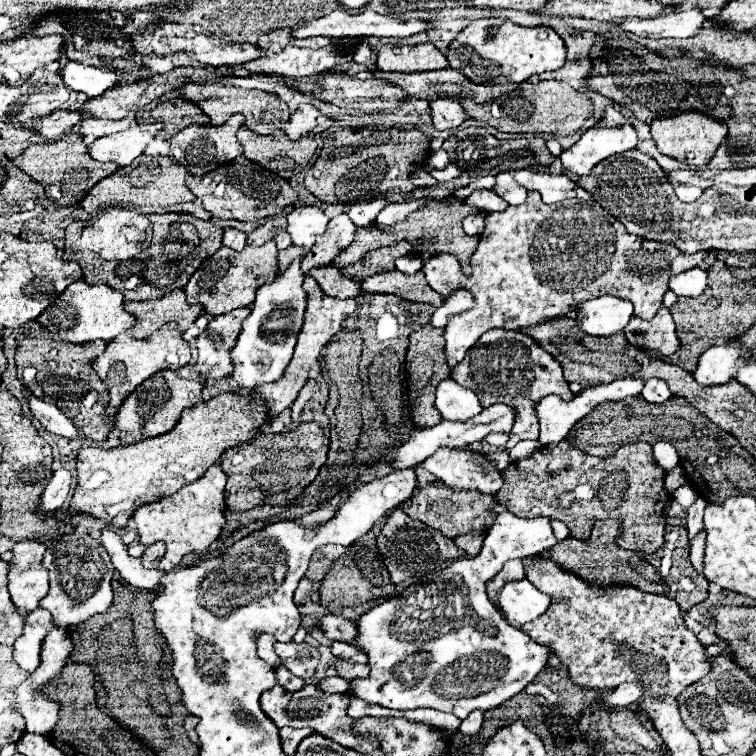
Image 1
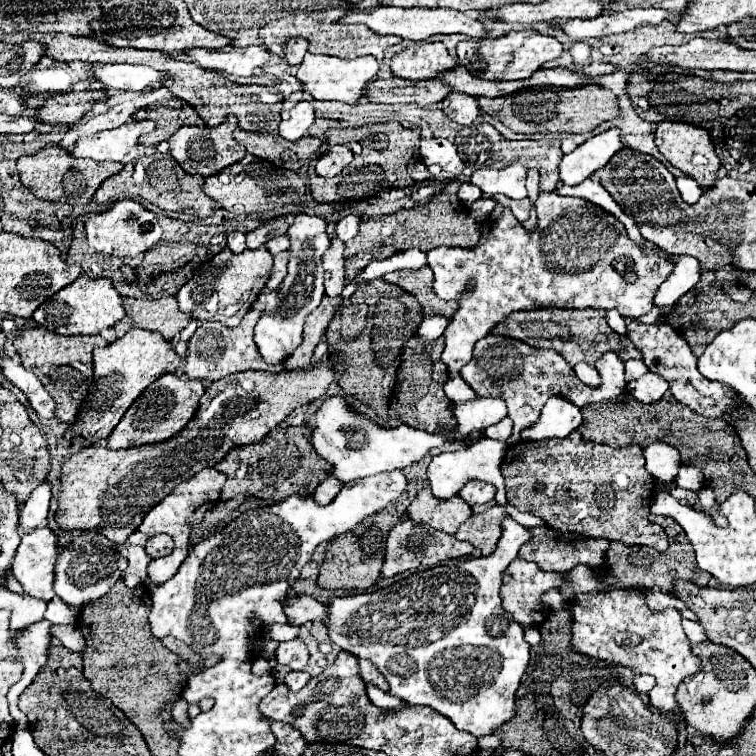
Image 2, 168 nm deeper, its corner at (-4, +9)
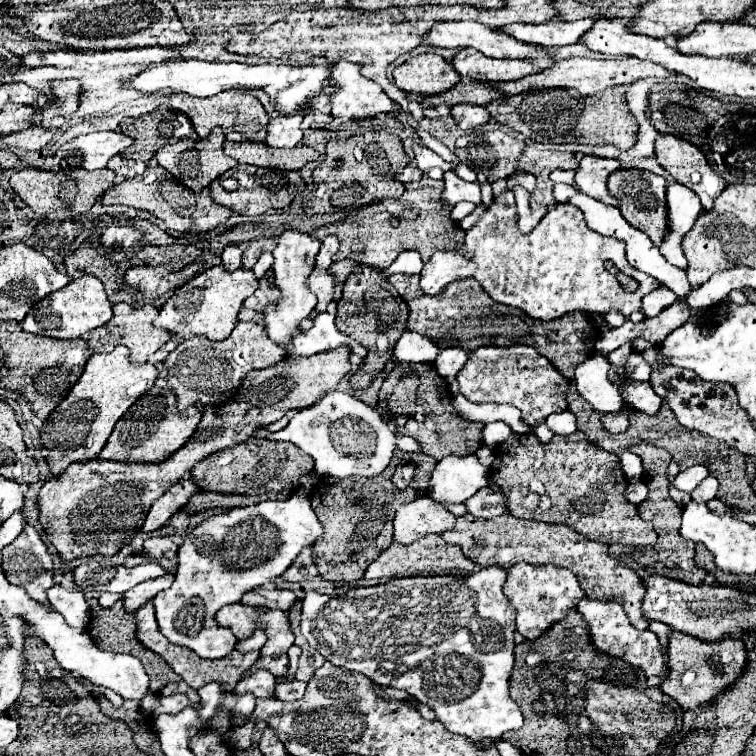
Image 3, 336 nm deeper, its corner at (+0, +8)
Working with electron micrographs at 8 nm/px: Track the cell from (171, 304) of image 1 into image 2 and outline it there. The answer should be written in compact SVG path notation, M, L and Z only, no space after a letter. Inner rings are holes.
M173 295L161 299L123 299L125 317L115 323L115 333L121 337L129 329L155 329L161 331L167 339L173 339L181 329L185 329L191 321L189 313L179 311L177 299Z

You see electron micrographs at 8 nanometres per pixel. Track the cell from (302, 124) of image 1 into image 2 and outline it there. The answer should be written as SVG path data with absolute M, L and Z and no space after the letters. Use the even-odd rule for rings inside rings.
M299 101L291 109L281 111L281 125L279 133L287 141L297 141L307 135L307 129L315 121L315 111L309 101Z

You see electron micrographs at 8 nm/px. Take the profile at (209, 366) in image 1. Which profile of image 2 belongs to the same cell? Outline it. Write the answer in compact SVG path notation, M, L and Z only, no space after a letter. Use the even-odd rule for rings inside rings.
M251 309L245 313L245 317L241 319L241 323L237 327L227 327L223 323L209 323L209 321L201 321L197 331L193 333L193 337L189 339L189 349L187 349L187 357L185 357L185 375L189 379L211 379L211 381L217 381L221 377L227 377L227 375L233 375L233 373L243 373L243 371L249 371L249 369L265 369L267 371L283 371L283 363L281 367L269 367L257 347L255 347L255 341L253 341L253 327L259 319L259 311L257 309Z

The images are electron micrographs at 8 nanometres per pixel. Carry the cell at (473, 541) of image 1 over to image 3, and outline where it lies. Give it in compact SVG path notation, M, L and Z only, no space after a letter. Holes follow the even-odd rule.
M463 514L463 516L457 516L455 526L451 530L445 530L441 536L445 542L459 546L465 558L479 564L481 568L499 566L507 570L517 562L527 562L533 566L555 564L561 568L569 568L577 576L581 588L585 590L585 596L589 596L591 600L621 596L625 600L623 604L625 614L629 620L633 620L633 626L637 630L645 630L649 626L649 620L641 616L641 596L645 596L641 578L629 566L621 566L615 558L611 558L607 552L609 548L607 544L593 542L565 524L519 520L515 516L497 516L493 520L477 520L471 514Z

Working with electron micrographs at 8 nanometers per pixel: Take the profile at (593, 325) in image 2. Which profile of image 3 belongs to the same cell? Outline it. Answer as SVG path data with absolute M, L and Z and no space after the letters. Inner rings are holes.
M395 274L389 278L389 282L409 306L407 330L419 332L421 336L431 338L439 348L455 346L455 348L463 348L471 352L479 346L527 344L527 346L537 348L537 352L545 356L567 380L573 380L575 366L589 358L589 332L591 332L591 344L595 344L595 340L599 338L599 328L593 326L593 322L589 322L587 314L573 312L573 314L561 316L561 320L551 320L551 322L539 320L537 322L525 316L519 308L509 308L509 306L503 306L491 300L489 294L475 280L453 282L447 286L447 290L435 296L429 296L419 288L419 276ZM455 330L457 332L463 330L461 340L445 338L447 332L455 332Z

